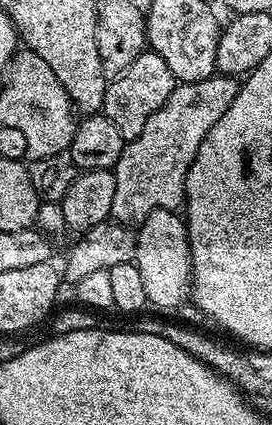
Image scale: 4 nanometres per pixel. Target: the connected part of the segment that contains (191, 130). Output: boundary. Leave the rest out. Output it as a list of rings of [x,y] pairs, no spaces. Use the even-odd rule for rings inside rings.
[[[213,76],[197,82],[182,82],[166,96],[166,104],[146,120],[146,128],[136,139],[125,145],[121,158],[114,167],[116,183],[114,184],[114,204],[111,217],[121,224],[139,223],[146,215],[155,210],[179,211],[184,204],[184,185],[190,164],[194,164],[194,156],[206,140],[210,128],[226,113],[226,108],[234,104],[234,96],[238,96],[240,82],[235,77]]]

